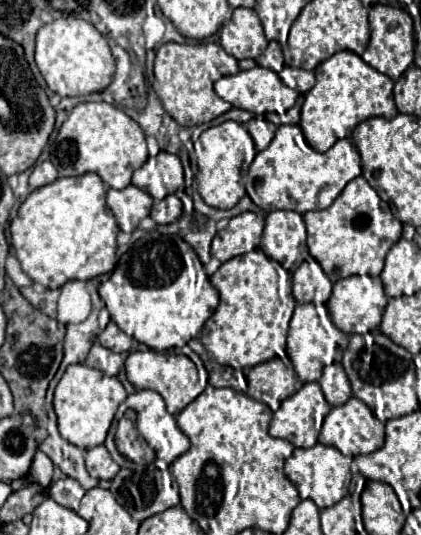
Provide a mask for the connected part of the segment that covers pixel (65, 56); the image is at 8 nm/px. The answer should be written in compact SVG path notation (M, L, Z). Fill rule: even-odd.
M66 17L44 25L36 35L36 65L48 87L60 97L88 95L106 89L114 77L114 57L106 37L88 21Z

